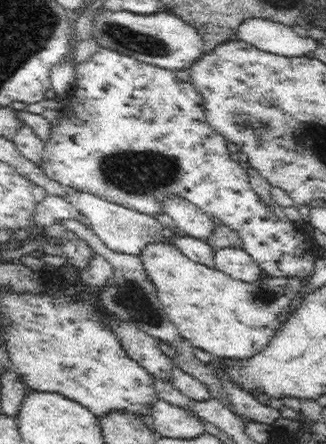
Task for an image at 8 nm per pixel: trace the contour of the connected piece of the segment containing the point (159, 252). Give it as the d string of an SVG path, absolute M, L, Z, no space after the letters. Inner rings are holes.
M176 244L153 245L141 256L157 286L160 302L184 342L229 359L249 359L265 349L291 311L291 299L303 291L306 282L300 278L273 278L264 274L255 281L241 281L185 257Z

